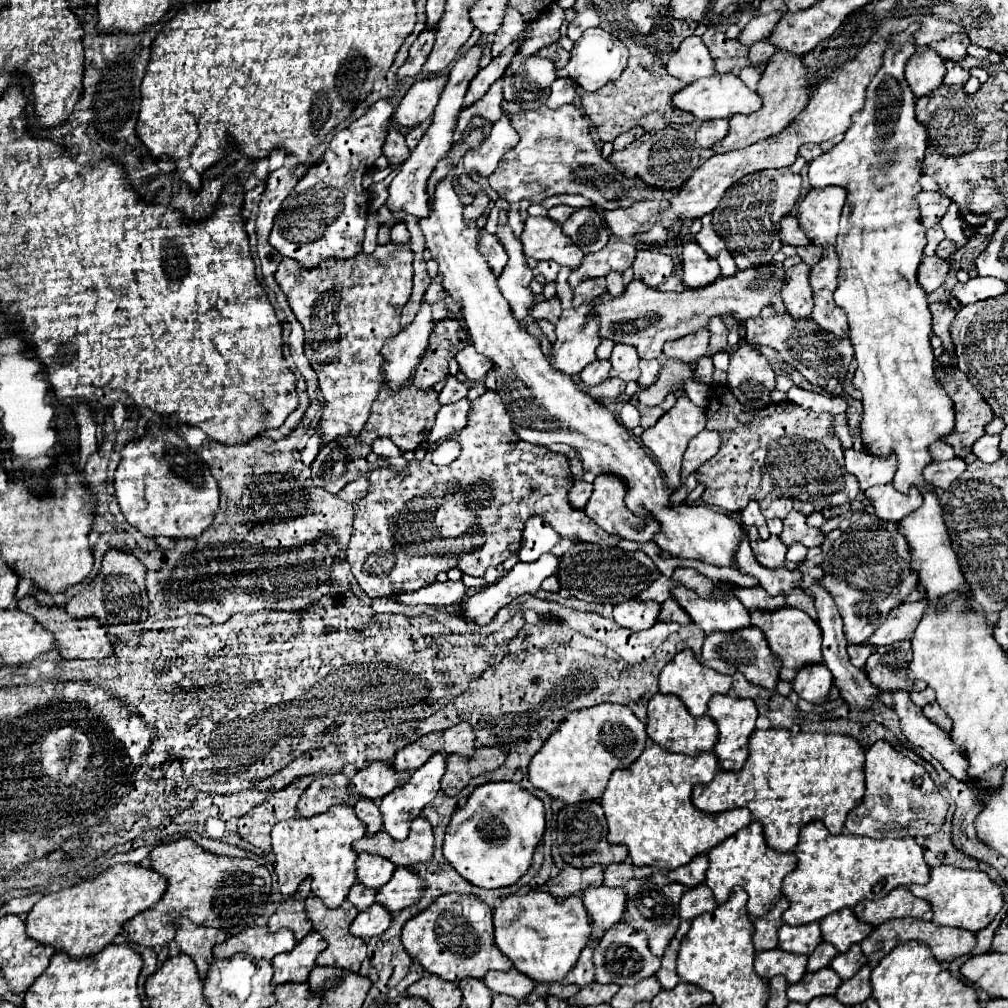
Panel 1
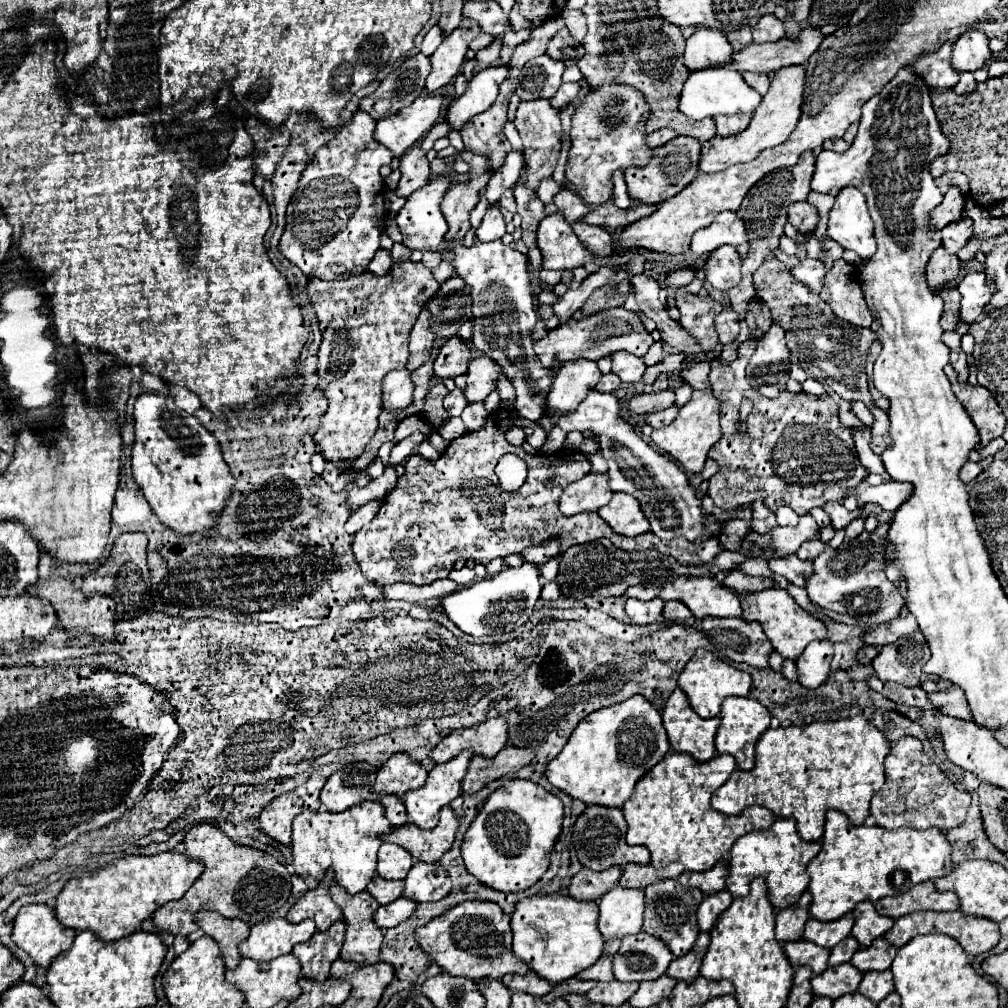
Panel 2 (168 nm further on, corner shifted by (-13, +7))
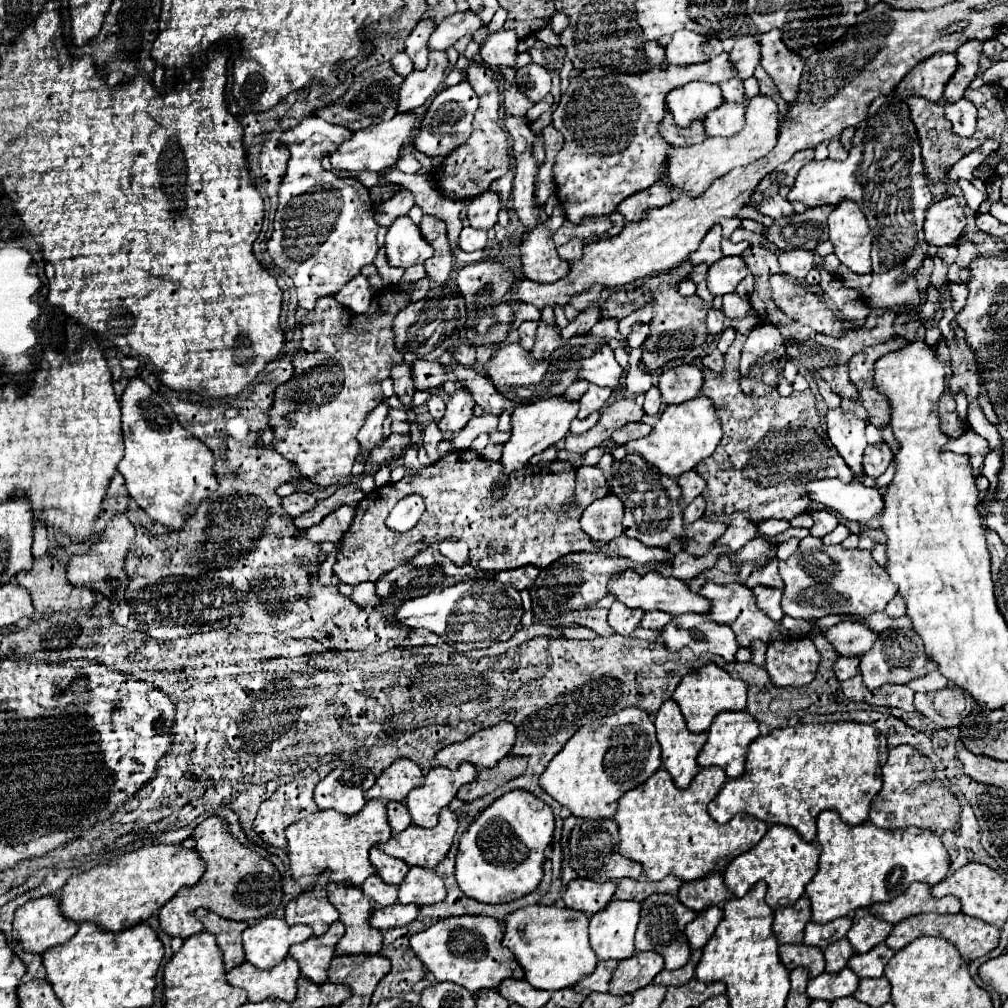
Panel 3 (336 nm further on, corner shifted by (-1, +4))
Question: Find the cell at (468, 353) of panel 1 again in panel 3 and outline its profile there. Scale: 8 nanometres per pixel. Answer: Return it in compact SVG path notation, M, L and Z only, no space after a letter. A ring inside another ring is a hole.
M456 389L456 393L450 395L446 403L446 415L438 423L444 441L452 439L452 433L458 433L466 427L466 423L472 419L472 407L474 399L464 389Z

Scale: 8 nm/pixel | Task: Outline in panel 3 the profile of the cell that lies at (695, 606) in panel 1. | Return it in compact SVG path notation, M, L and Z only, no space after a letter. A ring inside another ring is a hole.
M632 569L618 571L616 575L610 577L608 593L612 593L616 597L616 601L624 603L626 607L638 607L642 611L664 611L664 613L670 613L670 615L706 613L708 611L708 599L700 599L700 595L692 593L682 579L662 577L660 573L638 575Z

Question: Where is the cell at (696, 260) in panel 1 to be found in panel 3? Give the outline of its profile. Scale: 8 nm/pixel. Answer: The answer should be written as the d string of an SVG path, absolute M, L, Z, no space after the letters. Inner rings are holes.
M722 257L720 261L710 265L706 279L708 291L714 297L732 293L746 275L748 275L748 267L742 257Z

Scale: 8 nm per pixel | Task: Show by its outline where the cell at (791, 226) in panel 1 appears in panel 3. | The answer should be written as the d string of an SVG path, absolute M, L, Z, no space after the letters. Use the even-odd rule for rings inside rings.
M754 193L752 203L760 209L762 215L772 217L772 219L780 219L784 215L792 215L794 213L792 211L792 205L784 197L780 197L778 193L772 195L772 197L764 197L762 193Z

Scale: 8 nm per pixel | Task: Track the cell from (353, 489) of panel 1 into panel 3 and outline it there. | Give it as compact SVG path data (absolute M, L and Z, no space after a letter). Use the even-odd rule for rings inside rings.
M340 507L334 513L330 513L326 519L322 519L322 523L310 527L304 537L308 537L314 543L322 543L322 541L338 541L340 535L344 535L344 531L348 531L350 523L352 523L352 511L354 507Z

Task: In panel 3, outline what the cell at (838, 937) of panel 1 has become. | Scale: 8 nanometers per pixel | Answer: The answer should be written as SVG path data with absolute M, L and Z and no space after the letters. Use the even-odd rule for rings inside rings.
M860 909L854 913L854 923L846 935L846 939L852 943L856 953L866 953L878 943L882 943L894 925L884 923L876 915L872 915L868 909Z

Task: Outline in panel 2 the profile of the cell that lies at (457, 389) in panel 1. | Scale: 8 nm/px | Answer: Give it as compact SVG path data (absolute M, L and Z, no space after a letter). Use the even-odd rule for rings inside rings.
M456 388L456 390L452 390L452 392L446 394L446 398L444 398L444 408L448 410L450 416L460 416L460 412L464 410L464 406L466 406L464 390Z

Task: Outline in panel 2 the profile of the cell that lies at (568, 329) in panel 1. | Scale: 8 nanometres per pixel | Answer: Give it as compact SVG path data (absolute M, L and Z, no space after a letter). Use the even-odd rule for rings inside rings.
M578 358L564 362L562 372L552 384L552 392L548 394L550 416L548 420L540 420L544 430L548 432L556 424L556 416L576 408L576 404L580 404L580 400L584 398L584 392L588 392L588 388L594 388L600 376L602 372L598 370L598 364L594 360Z

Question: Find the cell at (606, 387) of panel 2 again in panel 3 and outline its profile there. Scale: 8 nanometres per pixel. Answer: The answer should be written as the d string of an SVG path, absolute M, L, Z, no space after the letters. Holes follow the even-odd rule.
M590 385L588 391L582 395L580 399L580 411L578 411L578 419L584 421L586 417L590 417L592 413L598 413L606 407L606 401L610 399L612 389L610 387L598 387L598 385Z

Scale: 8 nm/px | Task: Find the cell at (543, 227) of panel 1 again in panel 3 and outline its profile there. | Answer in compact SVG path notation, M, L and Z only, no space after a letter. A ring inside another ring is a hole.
M556 205L550 219L522 233L520 261L526 279L536 283L556 283L568 275L570 265L558 257L552 241L552 235L564 221L564 213L560 211L560 205Z

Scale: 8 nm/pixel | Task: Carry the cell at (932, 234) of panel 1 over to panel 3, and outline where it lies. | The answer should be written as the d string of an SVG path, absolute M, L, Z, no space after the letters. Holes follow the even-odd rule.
M966 241L966 243L962 243L960 247L958 247L958 259L956 259L956 263L962 267L962 269L970 269L970 263L978 257L984 257L984 253L974 245L974 243L970 243L970 241Z

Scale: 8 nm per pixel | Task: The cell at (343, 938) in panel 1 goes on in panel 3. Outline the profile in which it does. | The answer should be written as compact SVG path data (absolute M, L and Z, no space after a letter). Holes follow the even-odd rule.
M330 883L330 903L338 909L340 921L346 927L344 937L336 945L338 955L374 955L382 949L382 931L370 925L370 915L374 911L374 901L368 899L360 887L346 883Z

